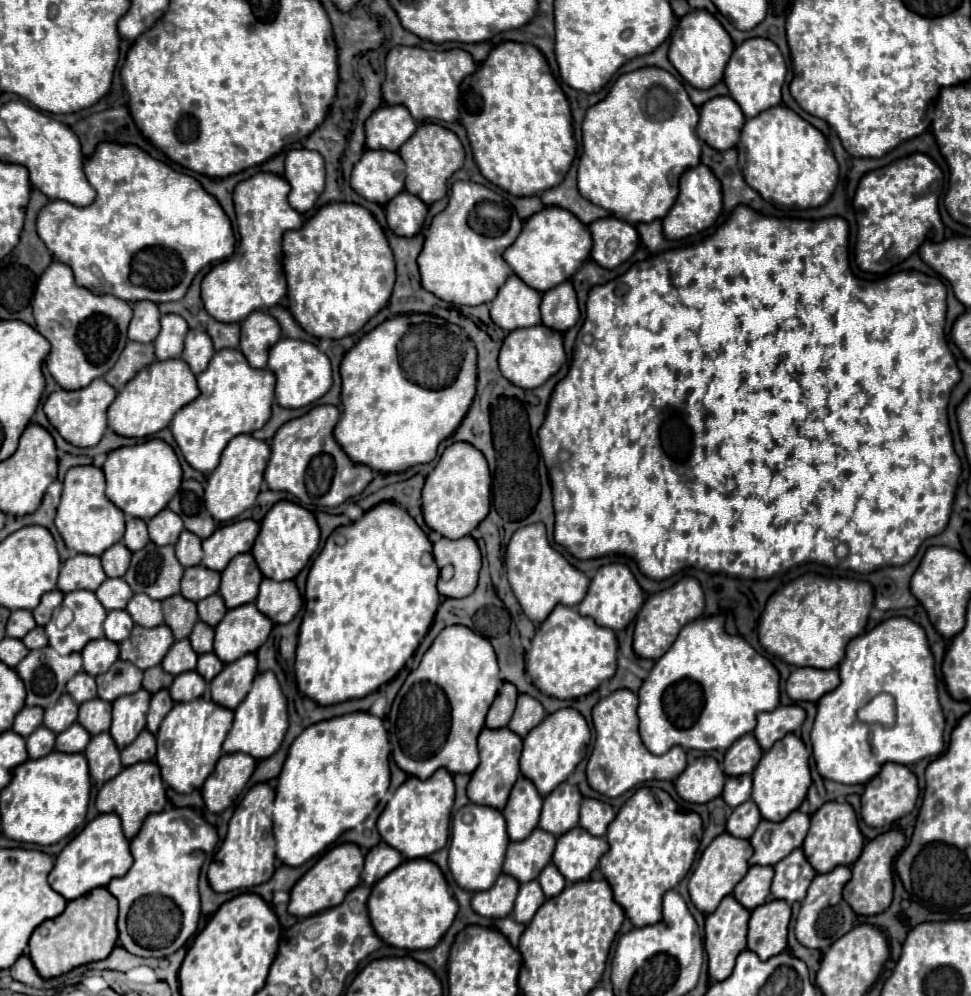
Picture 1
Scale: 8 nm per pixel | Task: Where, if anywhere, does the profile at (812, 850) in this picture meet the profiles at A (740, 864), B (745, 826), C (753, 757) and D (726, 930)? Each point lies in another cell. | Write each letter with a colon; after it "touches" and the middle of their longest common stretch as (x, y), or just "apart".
A: apart
B: apart
C: apart
D: apart

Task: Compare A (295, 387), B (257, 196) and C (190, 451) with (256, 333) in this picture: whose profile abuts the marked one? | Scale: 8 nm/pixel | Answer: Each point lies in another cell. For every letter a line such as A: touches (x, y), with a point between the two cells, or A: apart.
A: touches (270, 349)
B: touches (253, 312)
C: touches (248, 361)

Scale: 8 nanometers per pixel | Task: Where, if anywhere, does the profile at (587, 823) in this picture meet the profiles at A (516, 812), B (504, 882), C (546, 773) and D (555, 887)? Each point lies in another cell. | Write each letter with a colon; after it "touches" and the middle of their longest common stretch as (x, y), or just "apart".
A: apart
B: apart
C: apart
D: apart

